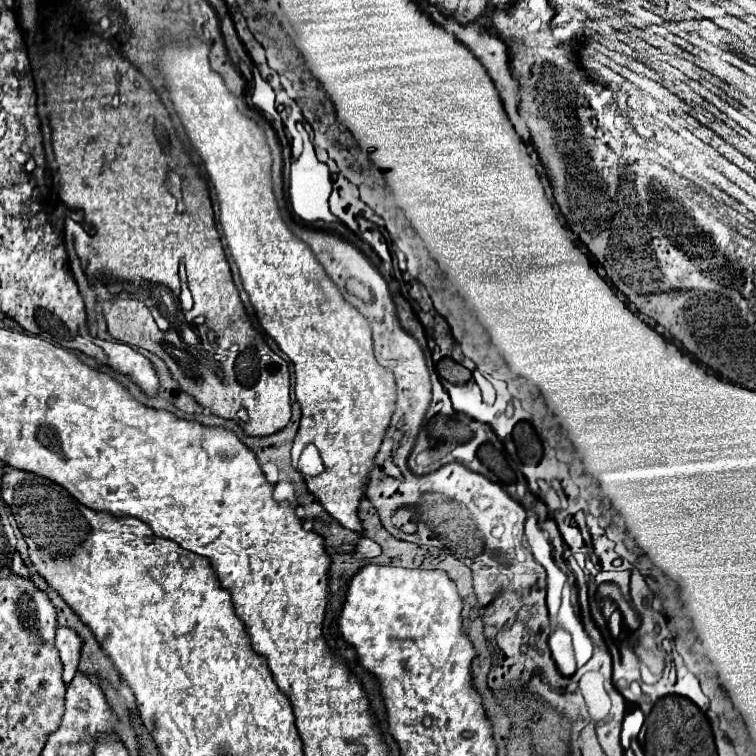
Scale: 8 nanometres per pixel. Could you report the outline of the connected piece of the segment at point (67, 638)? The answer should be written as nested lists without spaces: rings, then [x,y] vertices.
[[[58,627],[56,649],[60,653],[60,661],[64,663],[64,675],[62,675],[62,679],[66,683],[72,681],[72,675],[78,669],[80,647],[82,647],[82,639],[80,639],[80,635],[74,629],[70,629],[70,627]]]

